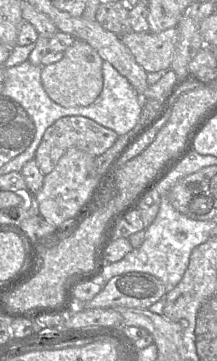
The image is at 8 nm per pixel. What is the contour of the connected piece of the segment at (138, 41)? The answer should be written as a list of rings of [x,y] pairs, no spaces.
[[[174,30],[158,34],[130,32],[121,36],[120,40],[146,73],[170,68],[174,52]]]

